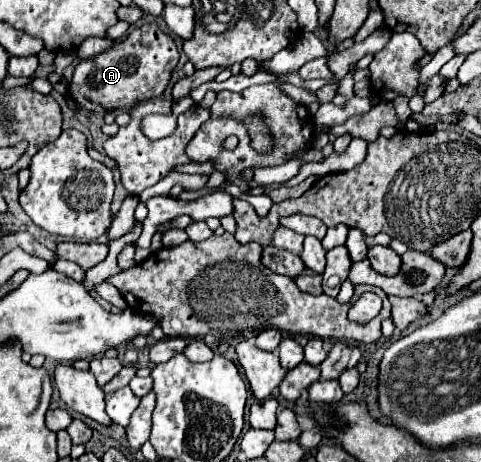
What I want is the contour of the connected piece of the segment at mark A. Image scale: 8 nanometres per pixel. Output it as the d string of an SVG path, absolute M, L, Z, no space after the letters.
M156 22L144 24L130 32L110 52L104 52L90 60L82 60L74 70L70 94L76 104L86 112L108 114L114 110L128 110L150 98L162 96L162 92L170 84L176 64L178 50L172 36L164 34Z

